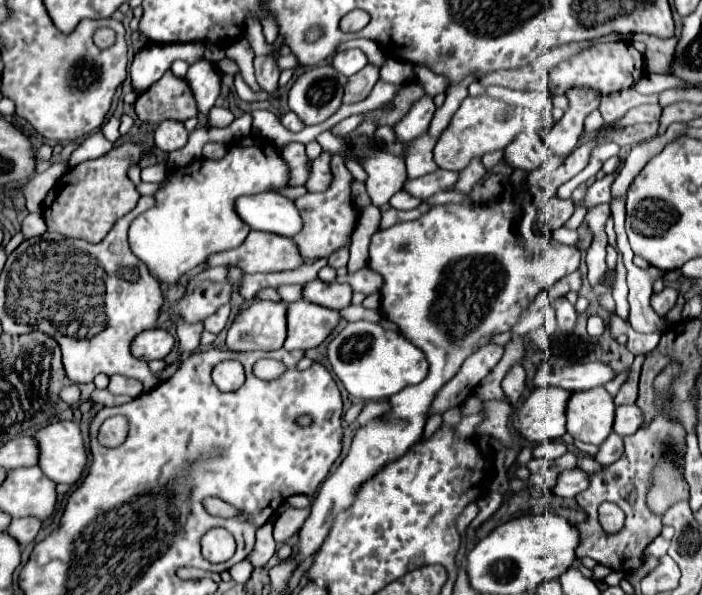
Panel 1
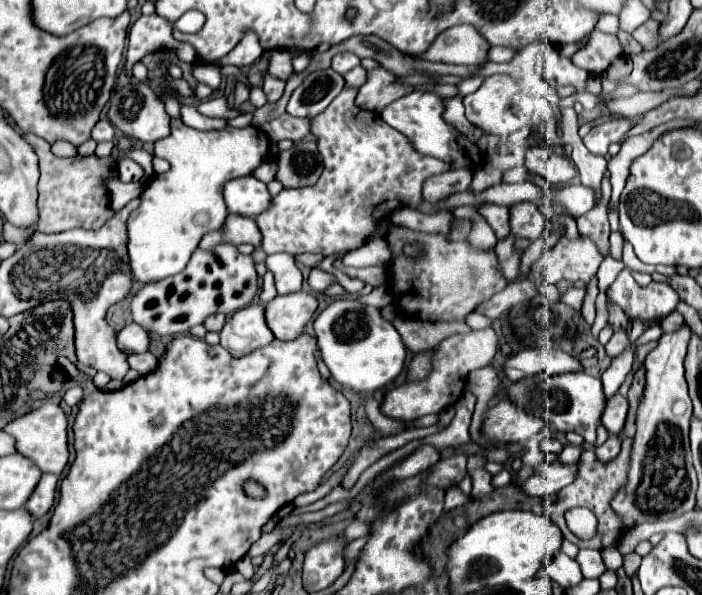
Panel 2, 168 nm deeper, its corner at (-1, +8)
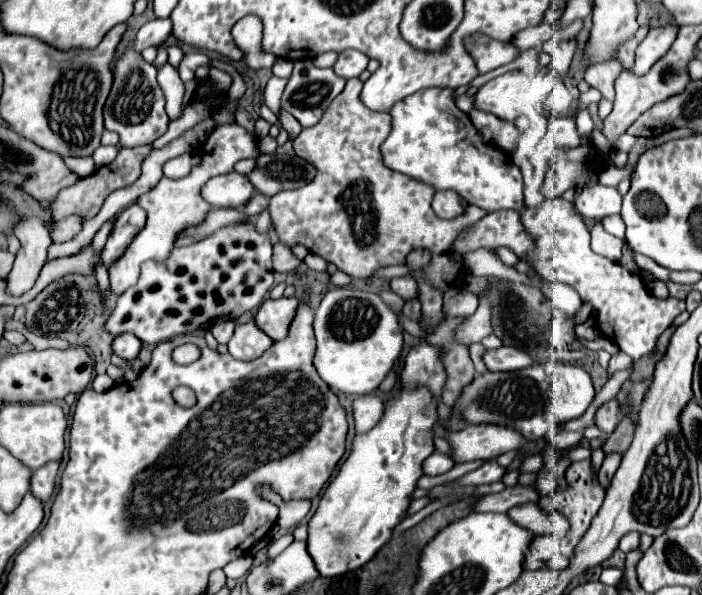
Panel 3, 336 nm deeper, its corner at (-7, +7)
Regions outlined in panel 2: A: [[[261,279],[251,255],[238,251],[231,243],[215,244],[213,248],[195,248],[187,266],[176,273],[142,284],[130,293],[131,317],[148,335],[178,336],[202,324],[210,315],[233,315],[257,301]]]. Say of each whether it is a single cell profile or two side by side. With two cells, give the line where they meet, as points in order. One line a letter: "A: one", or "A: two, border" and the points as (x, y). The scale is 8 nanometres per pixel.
A: one

